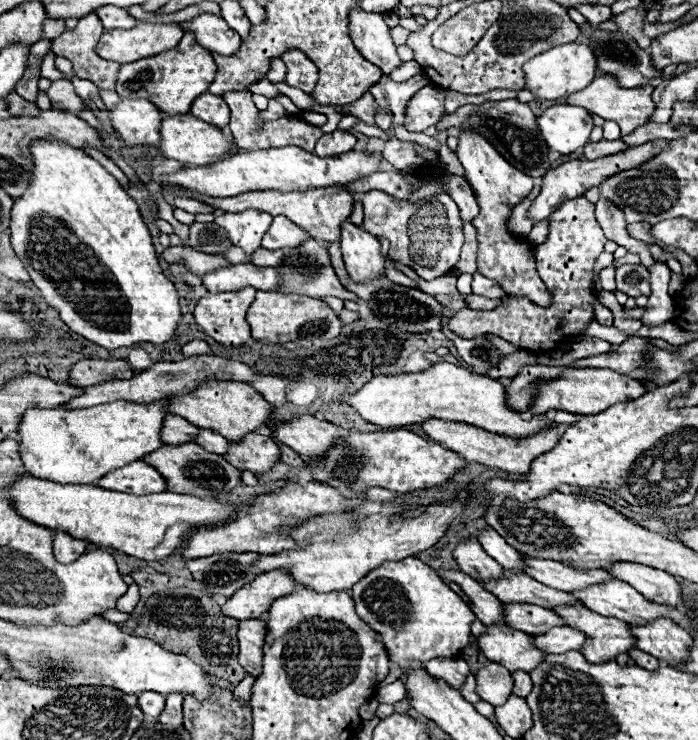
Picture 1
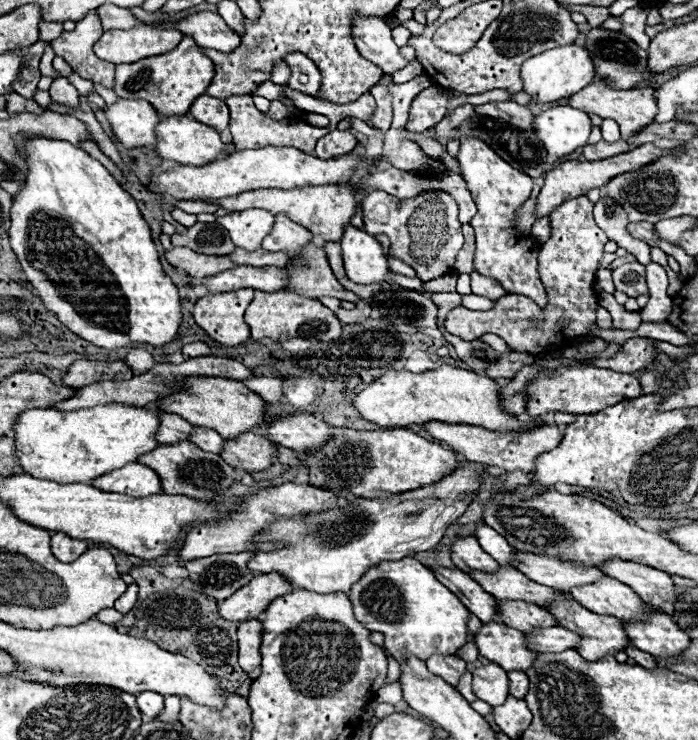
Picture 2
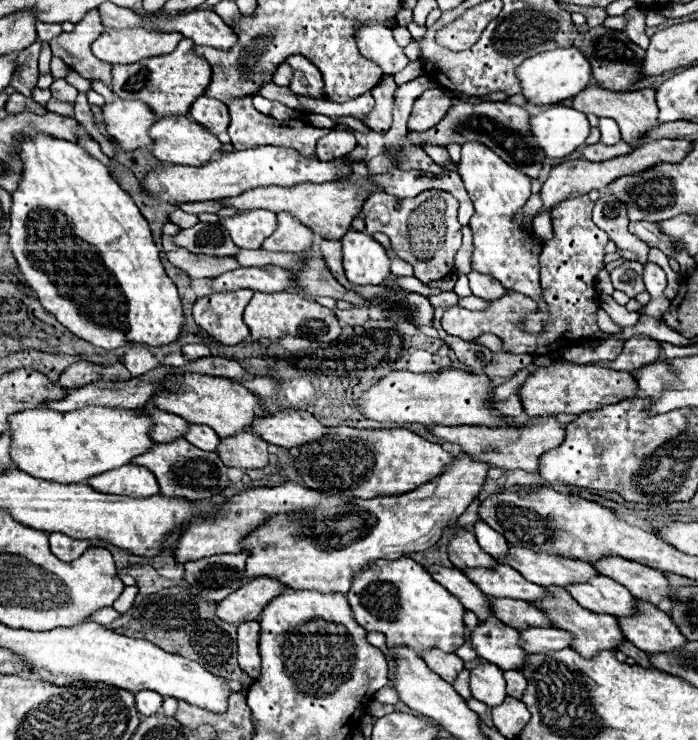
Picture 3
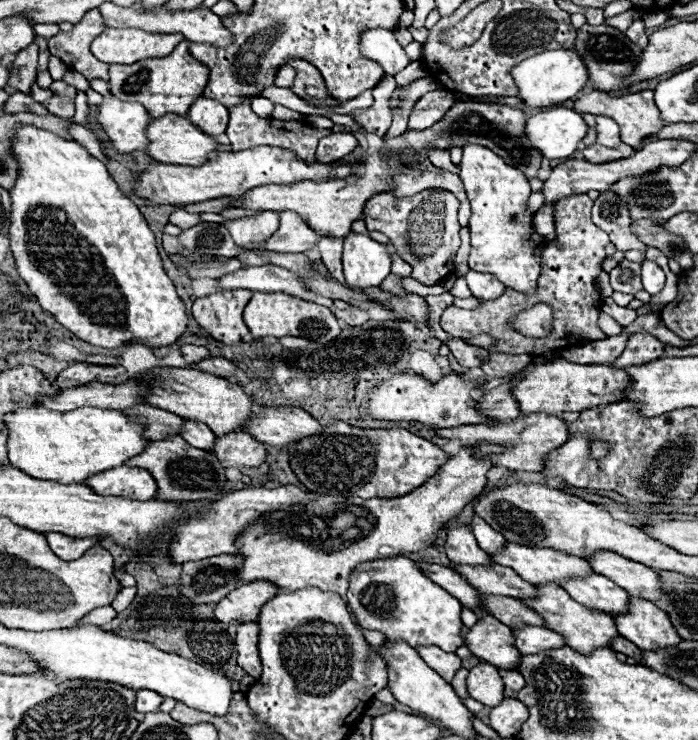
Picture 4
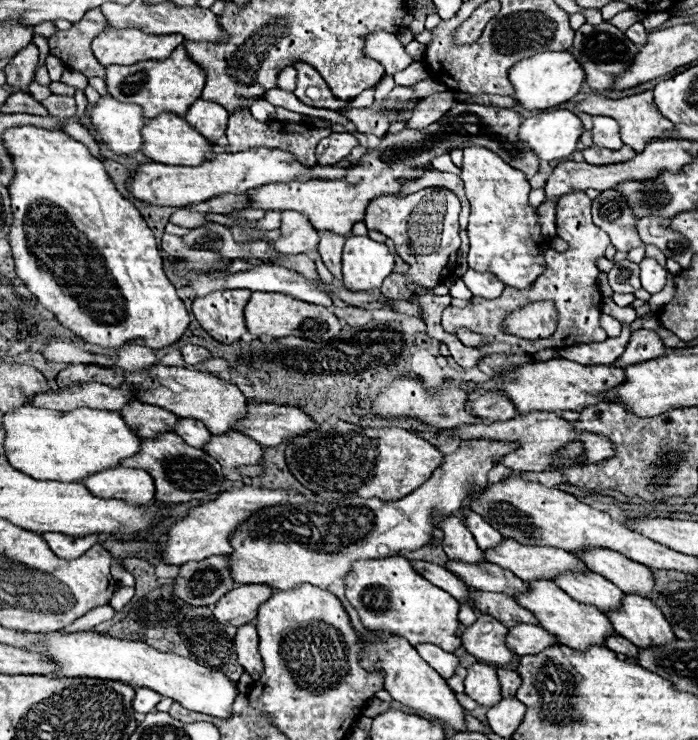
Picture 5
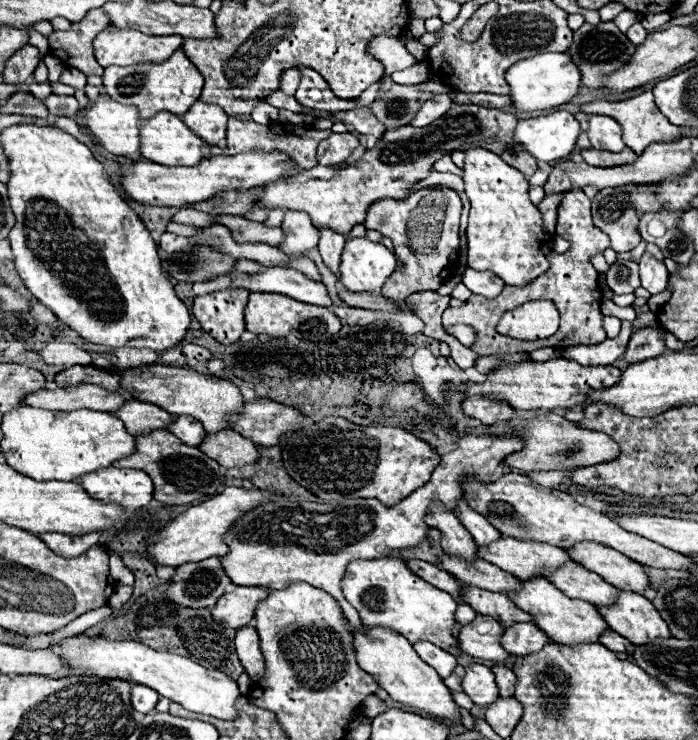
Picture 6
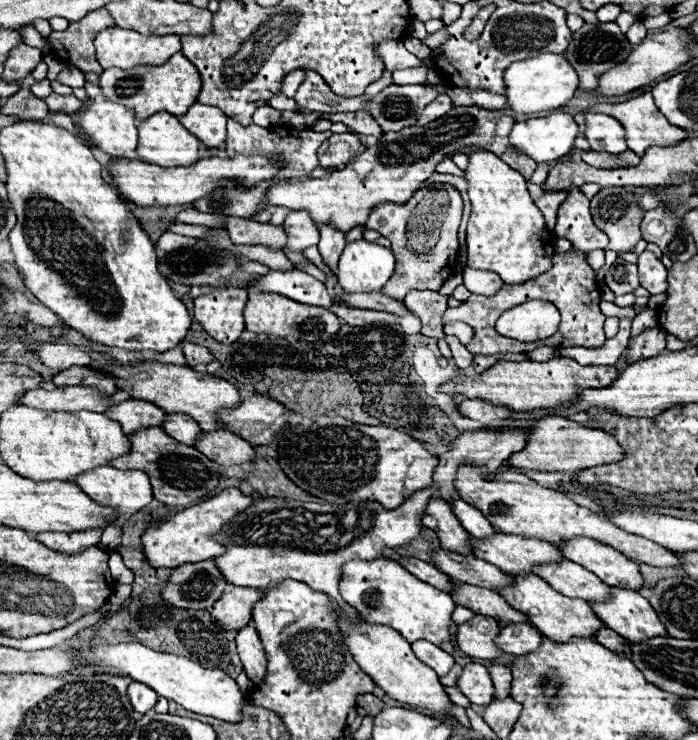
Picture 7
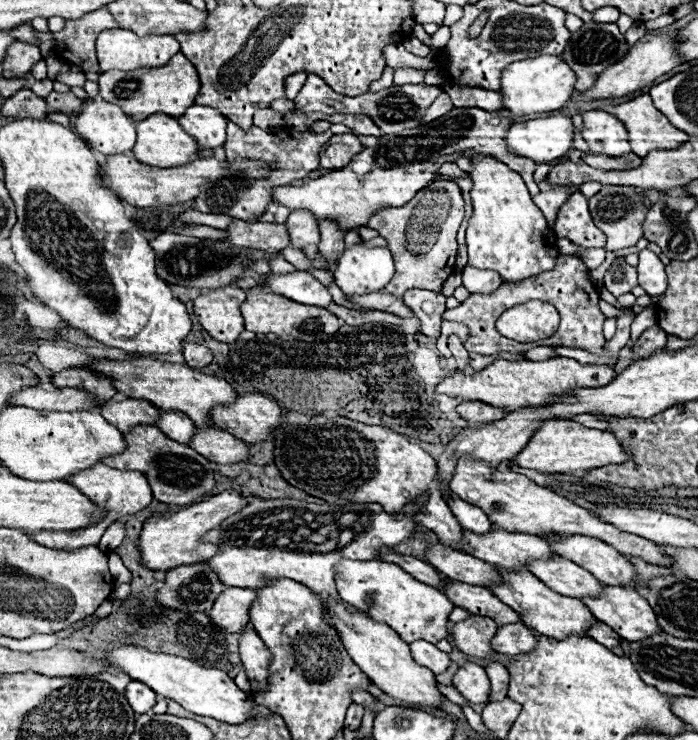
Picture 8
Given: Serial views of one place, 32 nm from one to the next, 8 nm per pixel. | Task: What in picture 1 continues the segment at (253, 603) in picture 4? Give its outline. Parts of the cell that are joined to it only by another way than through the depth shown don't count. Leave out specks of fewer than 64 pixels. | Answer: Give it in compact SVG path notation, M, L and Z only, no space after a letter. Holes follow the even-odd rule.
M270 570L256 576L250 584L240 588L224 606L224 616L236 620L260 618L260 614L268 612L276 598L284 594L296 592L296 580L288 570Z

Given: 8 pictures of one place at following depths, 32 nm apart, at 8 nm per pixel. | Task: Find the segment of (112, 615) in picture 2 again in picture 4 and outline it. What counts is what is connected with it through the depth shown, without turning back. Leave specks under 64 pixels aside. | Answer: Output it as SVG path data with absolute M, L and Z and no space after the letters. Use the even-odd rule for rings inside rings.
M112 606L96 608L96 610L92 610L88 616L84 616L76 626L80 626L80 624L98 624L98 626L102 626L102 624L112 622L116 616L118 616L118 612L116 612Z

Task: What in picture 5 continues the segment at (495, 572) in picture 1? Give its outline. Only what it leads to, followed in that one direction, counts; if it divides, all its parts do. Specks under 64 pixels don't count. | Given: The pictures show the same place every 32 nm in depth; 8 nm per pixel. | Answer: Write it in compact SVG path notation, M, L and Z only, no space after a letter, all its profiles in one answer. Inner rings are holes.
M456 516L442 520L440 530L444 530L442 546L450 560L458 560L466 564L484 562L484 552L476 546L476 540L472 538L470 530Z

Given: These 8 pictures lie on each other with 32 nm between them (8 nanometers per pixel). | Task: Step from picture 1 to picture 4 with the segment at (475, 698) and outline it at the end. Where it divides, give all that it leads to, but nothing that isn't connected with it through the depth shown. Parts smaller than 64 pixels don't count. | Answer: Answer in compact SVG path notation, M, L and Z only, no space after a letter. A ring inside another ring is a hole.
M462 668L462 670L456 674L456 678L450 682L452 688L458 692L458 696L462 696L462 698L468 698L468 696L470 696L468 690L466 690L466 678L468 678L468 670Z

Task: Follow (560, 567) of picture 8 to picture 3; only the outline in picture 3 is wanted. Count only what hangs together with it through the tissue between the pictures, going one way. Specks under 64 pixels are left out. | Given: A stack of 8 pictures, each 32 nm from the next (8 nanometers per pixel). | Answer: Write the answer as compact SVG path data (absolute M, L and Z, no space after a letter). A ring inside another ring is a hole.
M608 576L592 578L586 584L572 584L568 586L572 598L598 614L610 614L616 618L632 616L636 614L636 596L632 596L630 590L620 586Z

